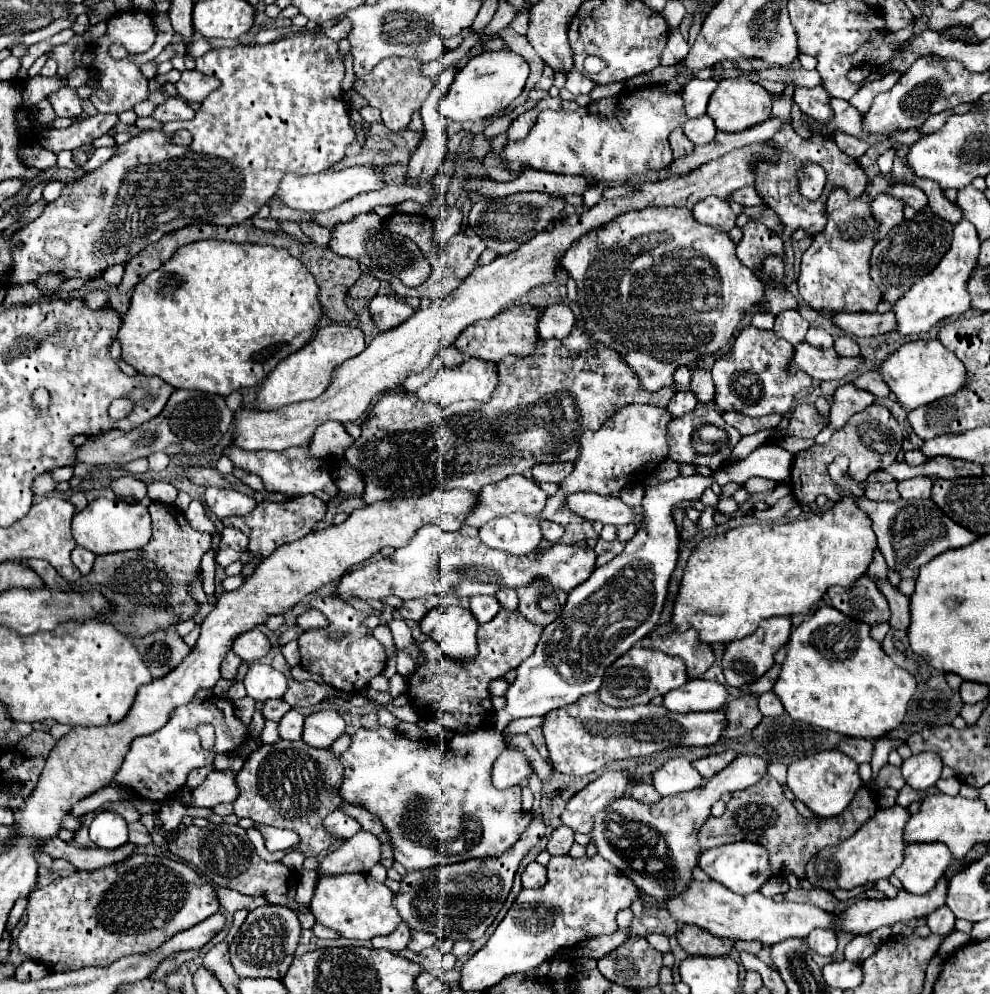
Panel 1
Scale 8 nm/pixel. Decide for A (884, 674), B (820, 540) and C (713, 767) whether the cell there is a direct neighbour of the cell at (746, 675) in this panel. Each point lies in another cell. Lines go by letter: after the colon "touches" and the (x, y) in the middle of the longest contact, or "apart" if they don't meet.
A: touches (790, 636)
B: touches (757, 627)
C: apart

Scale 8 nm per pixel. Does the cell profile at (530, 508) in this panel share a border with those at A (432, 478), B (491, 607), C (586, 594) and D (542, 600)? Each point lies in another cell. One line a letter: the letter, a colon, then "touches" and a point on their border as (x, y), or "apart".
A: touches (500, 479)
B: apart
C: apart
D: apart

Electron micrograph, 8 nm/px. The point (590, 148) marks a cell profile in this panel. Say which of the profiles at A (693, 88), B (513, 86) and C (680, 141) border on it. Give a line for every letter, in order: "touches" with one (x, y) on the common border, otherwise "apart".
A: touches (683, 103)
B: apart
C: touches (669, 142)

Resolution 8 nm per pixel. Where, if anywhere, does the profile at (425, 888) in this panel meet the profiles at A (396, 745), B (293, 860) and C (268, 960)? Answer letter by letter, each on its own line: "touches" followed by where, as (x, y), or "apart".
A: touches (475, 858)
B: apart
C: apart

